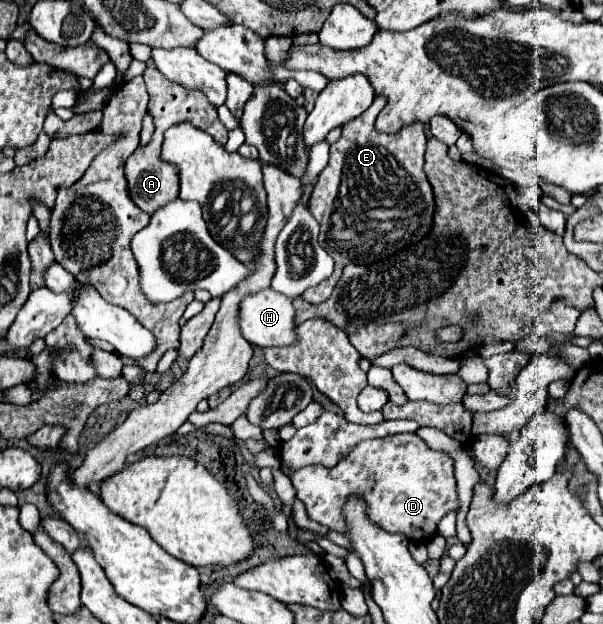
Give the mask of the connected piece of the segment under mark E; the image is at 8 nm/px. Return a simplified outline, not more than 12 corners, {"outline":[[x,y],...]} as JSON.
{"outline":[[385,98],[343,126],[309,210],[347,264],[419,242],[433,222],[425,126],[373,128]]}

